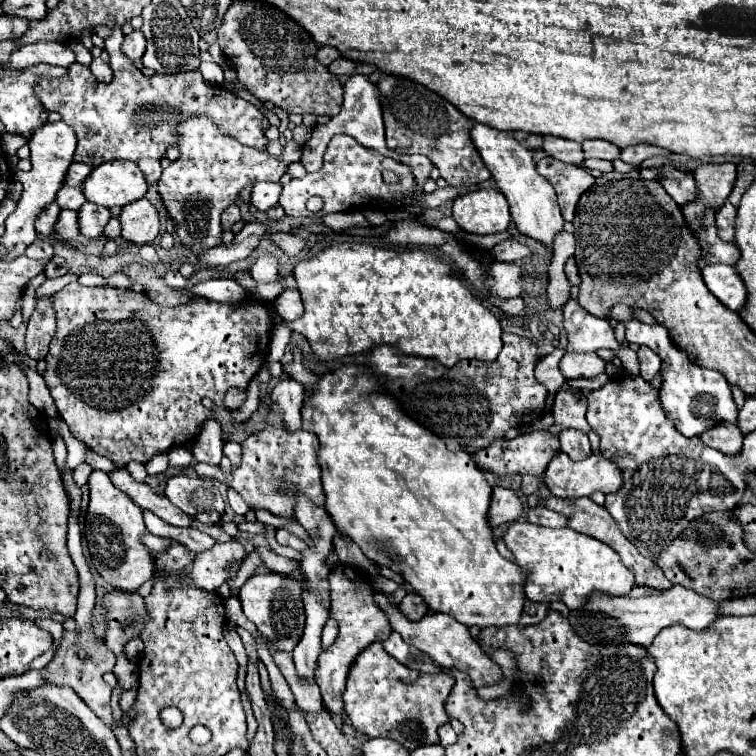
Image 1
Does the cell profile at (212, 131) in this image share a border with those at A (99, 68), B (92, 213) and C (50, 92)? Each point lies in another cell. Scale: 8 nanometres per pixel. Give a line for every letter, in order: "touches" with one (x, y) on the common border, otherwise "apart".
A: apart
B: apart
C: touches (220, 128)

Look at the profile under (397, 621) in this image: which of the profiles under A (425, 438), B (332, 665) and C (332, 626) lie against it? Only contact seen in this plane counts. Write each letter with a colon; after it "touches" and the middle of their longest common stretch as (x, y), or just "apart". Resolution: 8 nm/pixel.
A: touches (453, 617)
B: touches (382, 610)
C: apart

